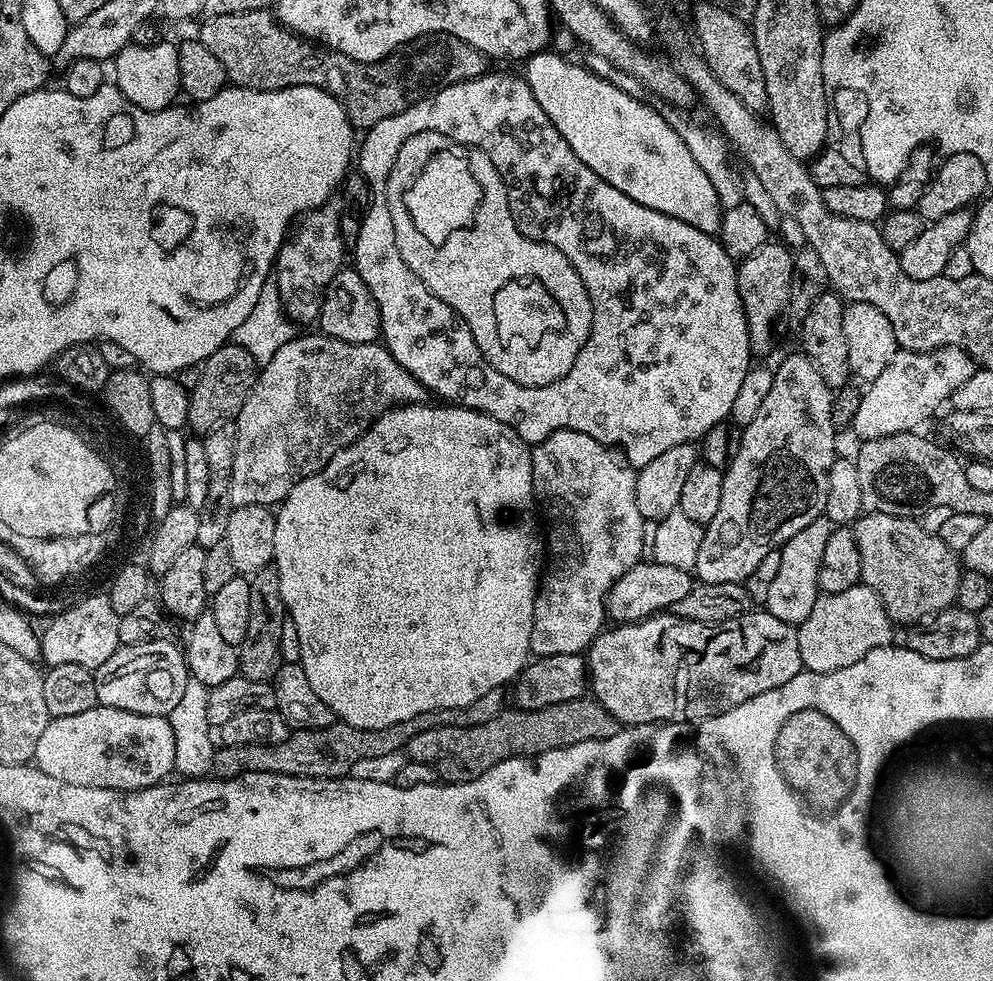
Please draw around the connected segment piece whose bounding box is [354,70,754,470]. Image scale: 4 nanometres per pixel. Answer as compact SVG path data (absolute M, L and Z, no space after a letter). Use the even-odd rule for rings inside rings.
M492 70L478 77L477 80L467 80L466 82L451 84L445 88L437 88L435 92L425 96L423 100L417 100L406 110L402 110L390 118L382 118L382 122L378 122L374 127L367 129L363 136L364 145L361 148L359 145L358 148L358 164L360 160L358 171L368 184L370 199L360 221L360 233L354 245L354 251L356 251L354 267L366 282L366 286L374 294L374 302L378 302L380 335L384 347L388 349L388 353L402 367L410 370L410 374L414 374L414 378L418 378L418 382L422 382L424 389L431 395L433 392L434 395L441 396L441 398L436 397L441 401L451 402L453 405L466 408L477 408L480 412L498 418L498 422L506 422L506 426L514 429L520 435L520 439L529 446L541 444L547 436L554 434L560 428L590 434L590 438L594 438L598 442L619 448L629 462L632 463L633 468L637 470L645 468L647 464L654 462L654 458L660 457L662 453L672 449L673 446L682 446L683 444L699 441L714 426L723 424L729 419L734 398L737 397L742 380L753 363L751 360L754 359L750 334L748 333L748 323L744 313L744 303L738 290L737 261L728 257L726 250L720 245L720 241L715 235L702 230L694 230L694 226L686 226L686 222L678 222L678 218L658 214L658 210L650 210L650 206L642 206L638 202L634 202L634 198L626 198L626 194L622 194L622 190L614 190L614 186L610 186L610 182L598 178L598 174L594 174L594 170L590 170L590 166L586 166L586 162L582 162L582 158L578 158L578 154L574 154L574 150L570 150L570 146L566 146L566 142L562 138L562 134L558 134L554 122L550 122L550 118L546 118L546 112L542 110L542 106L538 106L538 100L534 98L534 94L530 90L528 83L525 82L523 75L511 76L508 72L495 72L495 70ZM422 128L436 128L440 132L444 130L444 132L448 132L448 134L452 134L452 136L456 136L460 140L480 144L482 148L486 148L488 154L494 158L496 166L502 170L502 174L506 178L506 186L508 186L510 200L512 200L512 216L516 218L518 228L526 234L526 240L534 242L534 244L552 246L564 258L570 258L578 266L584 280L588 282L592 298L594 298L594 306L596 306L594 338L584 348L582 356L578 358L578 366L574 366L574 372L570 372L570 376L566 380L562 380L560 384L550 386L546 390L522 390L522 388L518 390L512 382L508 382L506 378L498 376L496 372L492 372L488 366L482 364L482 360L484 360L480 356L482 346L480 346L480 342L478 342L478 338L474 334L474 328L470 326L468 318L462 314L460 308L462 308L462 304L478 304L478 308L482 304L490 306L490 298L504 284L504 280L508 278L512 268L510 266L502 268L502 256L500 256L502 238L478 238L478 232L472 230L474 210L472 210L472 202L464 202L464 192L472 194L474 186L472 186L472 182L460 180L462 164L460 164L458 158L454 158L454 156L450 156L446 152L438 152L438 158L434 158L428 164L426 172L424 172L424 182L412 186L410 190L396 190L396 192L406 194L408 200L396 200L396 240L392 238L392 224L388 222L386 204L380 200L380 192L378 192L376 186L386 186L384 176L386 176L386 172L388 172L388 168L392 164L396 148L404 142L404 138L408 138L410 134L422 130ZM402 202L406 202L410 206L410 210L406 210L406 212L410 212L410 218L406 218L404 228L402 228Z

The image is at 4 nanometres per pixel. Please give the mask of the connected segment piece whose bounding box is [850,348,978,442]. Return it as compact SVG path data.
M938 348L935 352L898 350L886 370L863 389L850 432L857 436L857 441L863 442L919 429L919 424L926 423L943 404L949 403L954 392L977 369L976 361L961 348Z

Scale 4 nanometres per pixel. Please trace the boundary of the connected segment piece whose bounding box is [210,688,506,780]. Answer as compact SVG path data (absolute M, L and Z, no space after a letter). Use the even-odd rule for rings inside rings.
M495 688L490 690L490 694L482 694L478 702L470 702L470 706L439 708L437 712L418 714L406 722L398 722L382 730L362 730L358 726L337 722L325 728L296 728L286 738L286 742L277 744L220 746L213 751L210 772L213 777L221 780L233 780L255 772L323 780L344 778L360 760L407 749L410 738L414 738L414 734L422 734L422 730L430 730L438 726L482 726L482 722L490 722L490 718L505 711L506 703L504 704L503 695L505 696L505 693L501 689Z

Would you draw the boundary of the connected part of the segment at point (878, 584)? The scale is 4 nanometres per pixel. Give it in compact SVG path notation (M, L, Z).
M864 512L856 523L851 525L854 542L858 542L858 555L862 558L862 574L860 579L882 602L886 614L897 625L911 626L921 620L953 607L958 594L958 582L962 571L961 557L942 542L935 532L927 532L923 523L907 516L891 516L877 512Z

